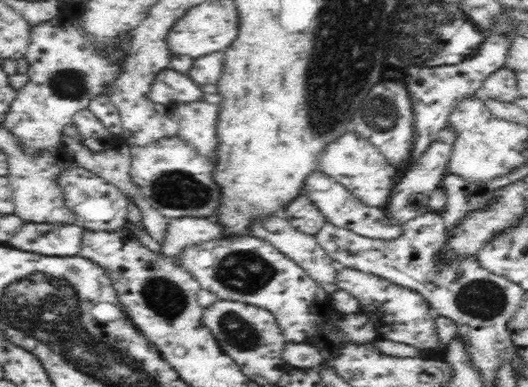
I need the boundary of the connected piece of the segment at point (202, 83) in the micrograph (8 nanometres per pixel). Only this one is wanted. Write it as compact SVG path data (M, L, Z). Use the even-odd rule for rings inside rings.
M222 51L206 54L194 58L188 75L204 93L217 93L217 83L221 76L220 73L222 73L222 65L224 65Z

